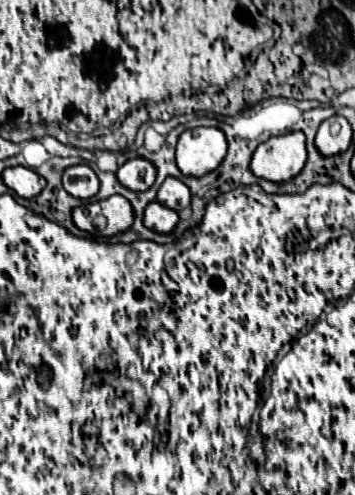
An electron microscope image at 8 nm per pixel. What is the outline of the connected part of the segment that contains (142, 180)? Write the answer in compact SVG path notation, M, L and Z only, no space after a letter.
M143 157L129 159L117 171L117 179L131 191L147 191L155 183L155 177L157 177L155 165Z

